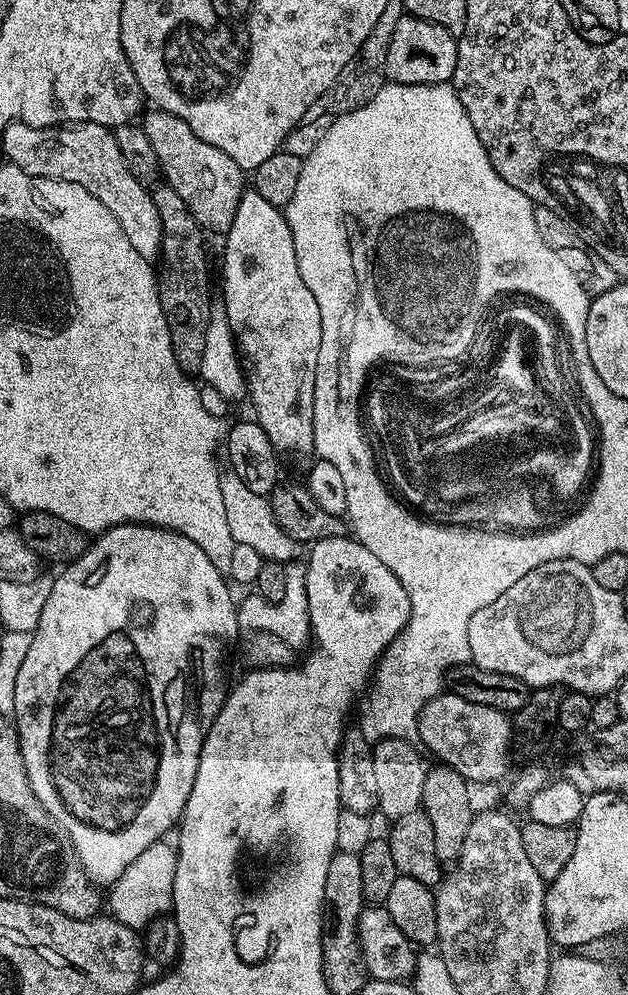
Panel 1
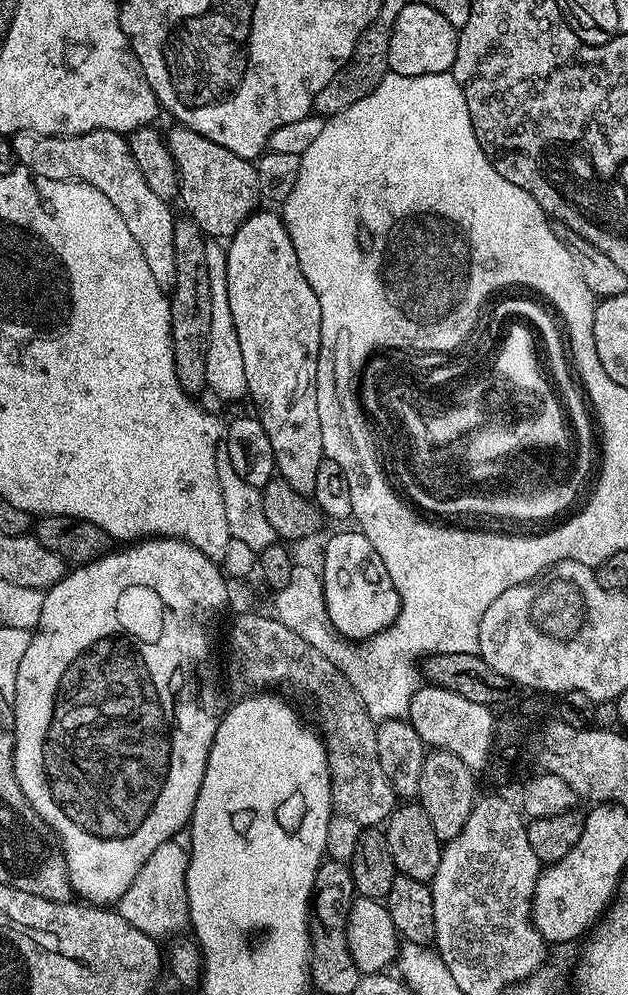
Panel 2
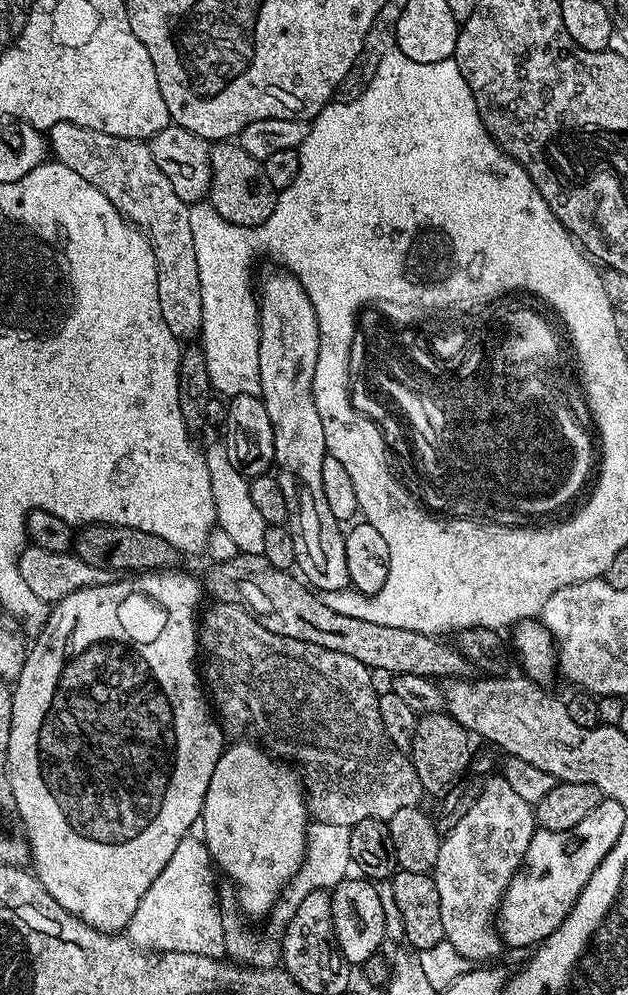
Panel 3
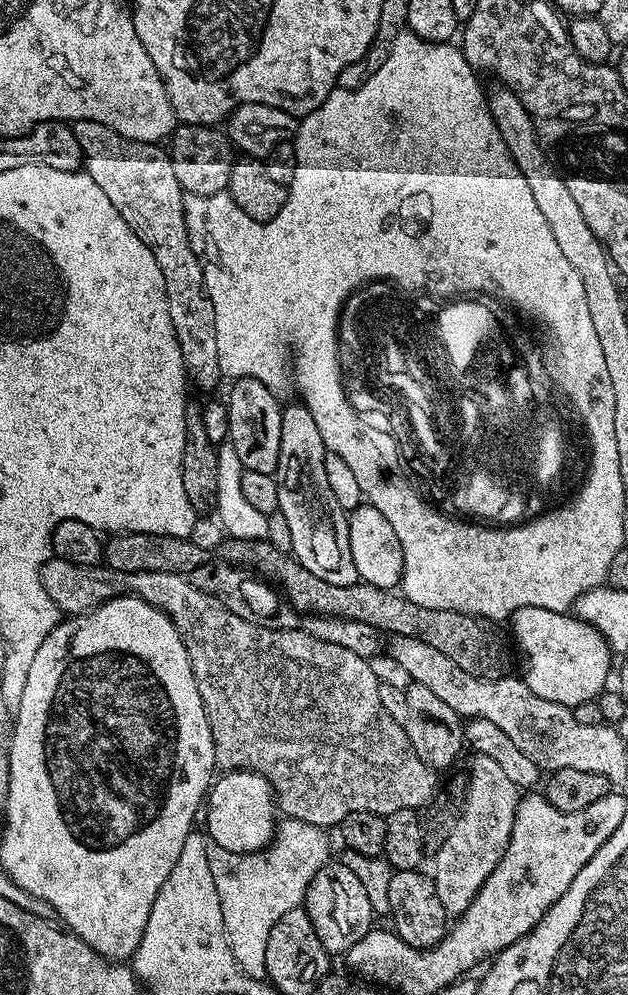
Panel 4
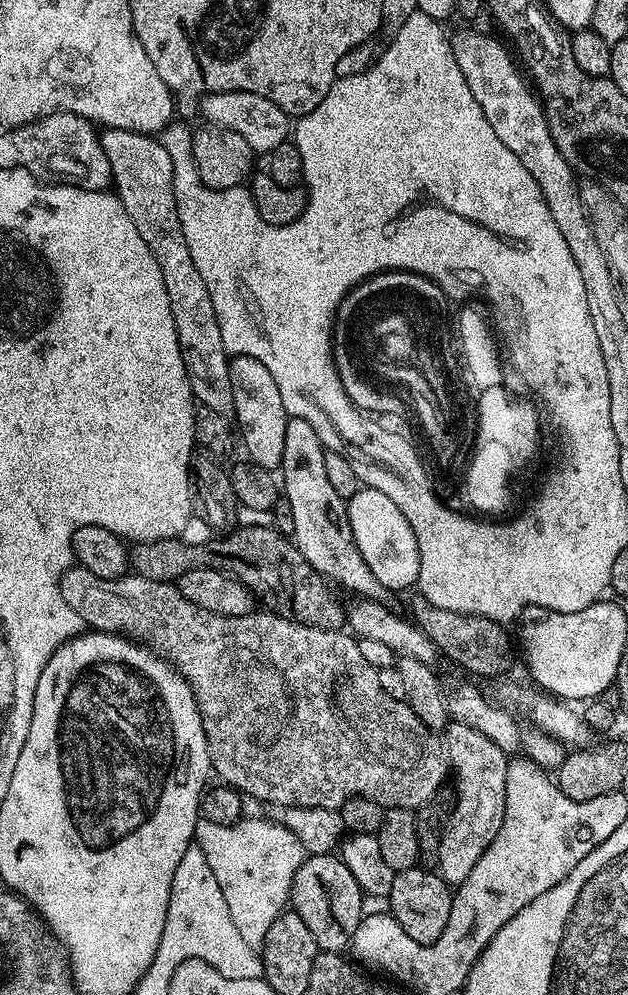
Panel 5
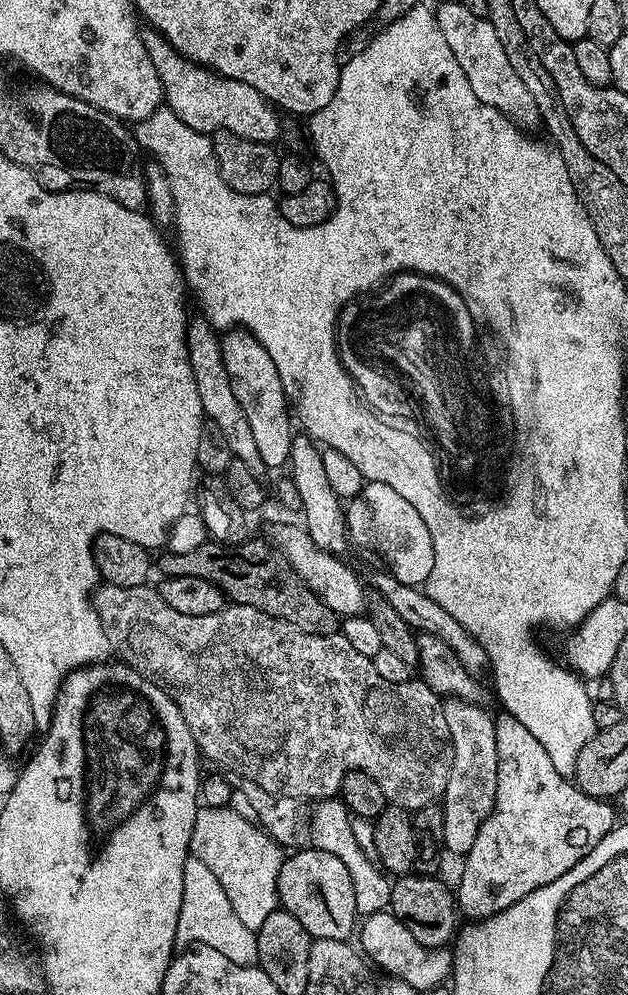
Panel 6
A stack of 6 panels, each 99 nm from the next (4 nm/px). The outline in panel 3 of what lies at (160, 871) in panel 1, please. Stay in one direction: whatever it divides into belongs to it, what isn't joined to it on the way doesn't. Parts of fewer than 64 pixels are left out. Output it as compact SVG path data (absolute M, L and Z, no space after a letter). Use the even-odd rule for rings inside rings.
M196 834L184 836L182 842L178 842L178 850L170 854L170 862L166 862L162 874L150 882L150 890L146 890L142 902L138 902L138 910L134 910L134 918L126 929L128 939L146 952L181 952L220 958L225 955L225 948L233 961L249 968L277 967L280 964L279 943L256 944L255 938L244 932L236 921L238 908L231 895L220 900L224 907L223 920L216 901L215 875L212 855L203 839Z

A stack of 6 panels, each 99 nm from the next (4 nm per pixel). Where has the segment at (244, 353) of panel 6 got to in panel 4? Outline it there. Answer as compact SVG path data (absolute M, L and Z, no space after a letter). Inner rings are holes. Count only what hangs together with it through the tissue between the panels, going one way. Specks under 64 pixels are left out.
M254 376L233 380L230 387L232 389L226 397L229 412L227 443L234 446L234 454L246 472L258 470L258 474L275 473L278 450L282 446L282 404L281 401L276 401L277 393Z

